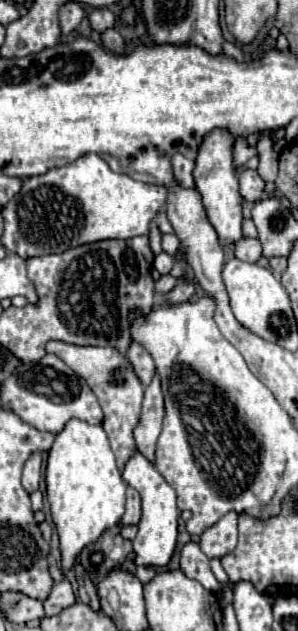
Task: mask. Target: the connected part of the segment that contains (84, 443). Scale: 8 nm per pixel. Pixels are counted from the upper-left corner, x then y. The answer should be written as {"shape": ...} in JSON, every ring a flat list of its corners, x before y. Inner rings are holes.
{"shape":[[70,419,54,437,46,465,46,497,52,521,60,535,64,575,74,567,76,553,80,553,84,545,96,541,104,529,120,523,120,517,124,515,126,487,128,483,116,467,110,441,102,425,88,425,86,421]]}

